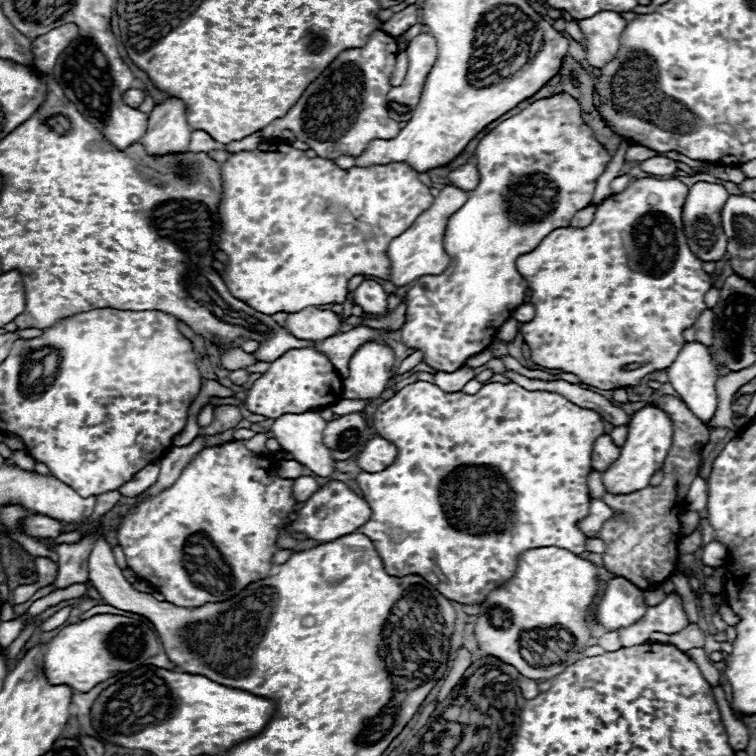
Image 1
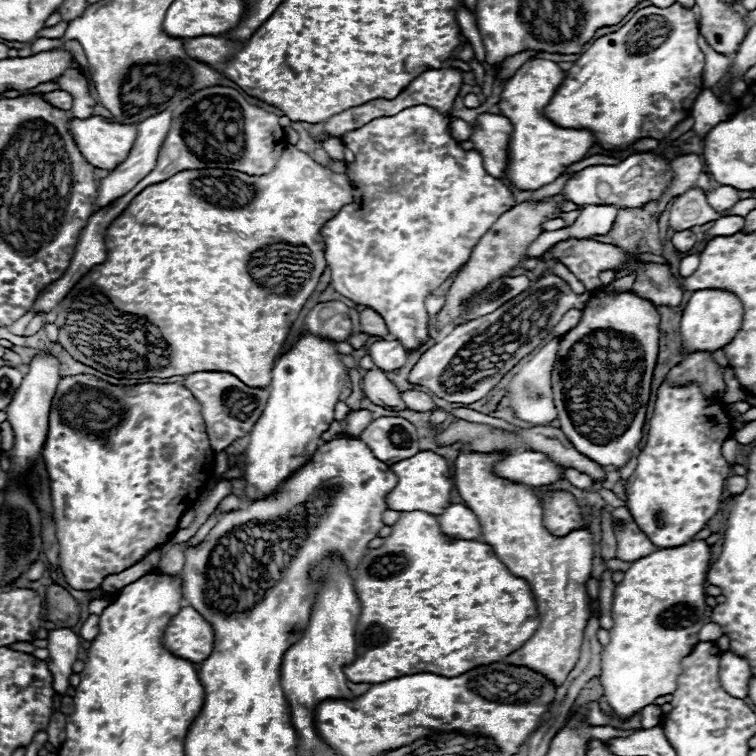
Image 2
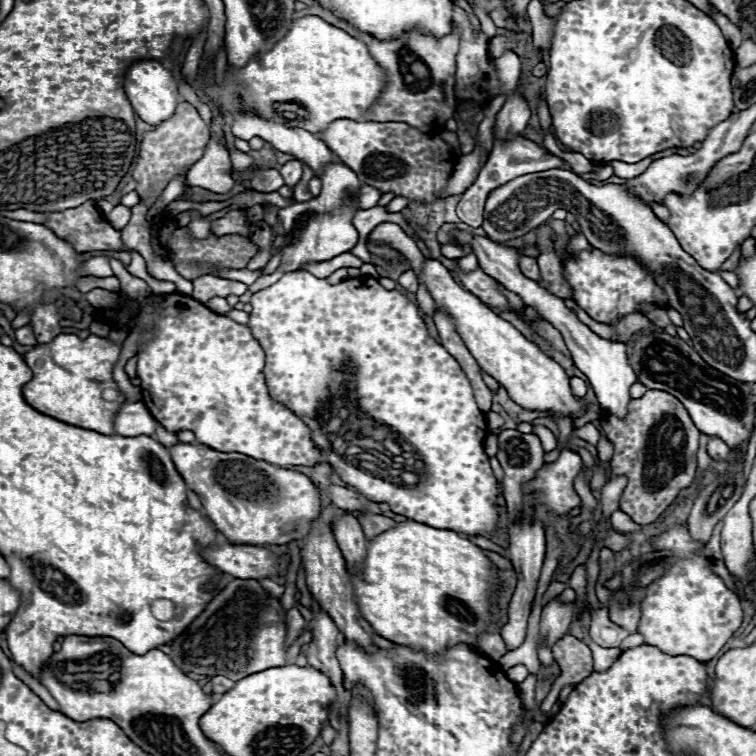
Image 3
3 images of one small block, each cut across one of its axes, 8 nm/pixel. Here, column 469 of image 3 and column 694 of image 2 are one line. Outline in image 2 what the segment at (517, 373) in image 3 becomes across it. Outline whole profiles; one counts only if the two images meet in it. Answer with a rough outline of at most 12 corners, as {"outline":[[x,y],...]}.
{"outline":[[716,288],[684,306],[686,350],[718,350],[742,324],[742,302]]}

